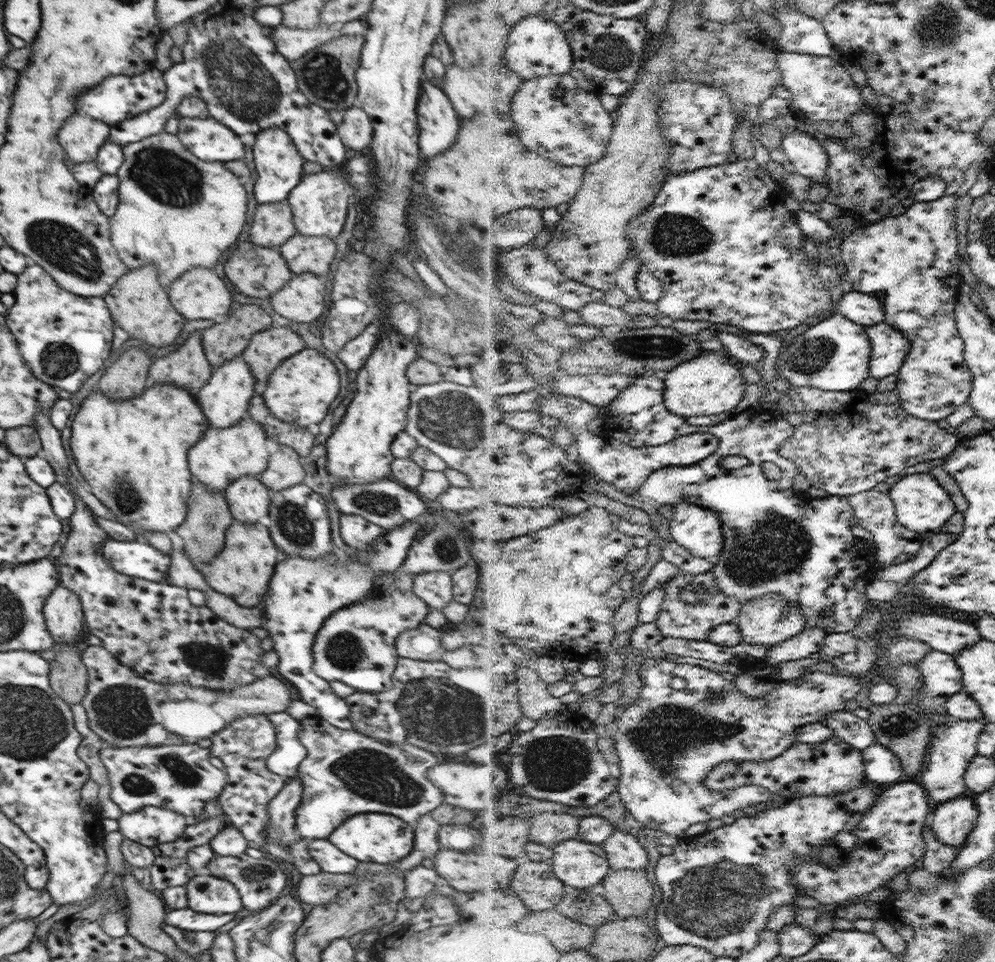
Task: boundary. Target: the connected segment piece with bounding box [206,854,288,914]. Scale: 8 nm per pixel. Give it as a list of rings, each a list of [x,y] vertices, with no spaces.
[[[243,854],[239,856],[220,856],[215,855],[212,860],[206,864],[207,874],[221,879],[228,880],[238,890],[241,901],[244,903],[244,913],[256,914],[262,910],[268,909],[271,904],[276,902],[282,894],[282,890],[288,886],[288,878],[281,865],[274,865],[273,861],[266,856],[261,859],[250,857]]]

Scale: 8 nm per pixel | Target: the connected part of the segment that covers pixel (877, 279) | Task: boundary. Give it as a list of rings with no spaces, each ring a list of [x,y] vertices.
[[[948,195],[932,202],[917,201],[901,215],[889,216],[876,224],[856,230],[843,240],[842,245],[844,264],[855,290],[883,300],[887,308],[885,321],[900,328],[912,340],[912,351],[898,374],[900,404],[908,414],[934,421],[946,419],[958,410],[964,402],[968,402],[970,390],[974,390],[974,376],[966,358],[962,358],[963,337],[959,334],[955,314],[956,294],[962,282],[958,232],[954,228],[956,200],[955,195]]]

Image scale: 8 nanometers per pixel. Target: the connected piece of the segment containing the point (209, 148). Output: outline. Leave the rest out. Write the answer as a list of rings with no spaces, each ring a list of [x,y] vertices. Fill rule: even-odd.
[[[178,117],[180,142],[204,162],[228,162],[244,158],[244,144],[231,128],[208,118]]]

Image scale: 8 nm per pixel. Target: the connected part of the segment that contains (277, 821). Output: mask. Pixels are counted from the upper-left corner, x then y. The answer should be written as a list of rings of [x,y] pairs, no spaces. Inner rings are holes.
[[[300,778],[286,782],[284,788],[268,802],[268,841],[290,846],[300,836],[295,828],[295,811],[302,800],[304,787]]]

